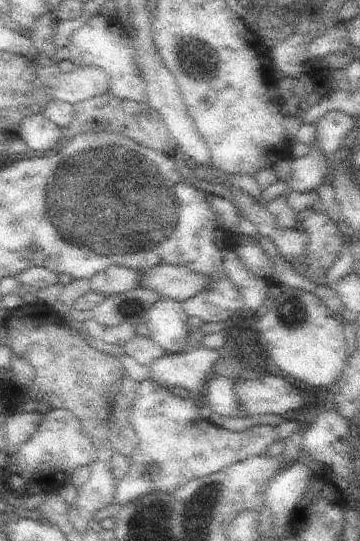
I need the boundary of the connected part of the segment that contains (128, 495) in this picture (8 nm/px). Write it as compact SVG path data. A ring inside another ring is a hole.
M151 378L144 380L137 388L137 396L130 412L132 427L139 437L138 449L130 456L129 471L119 478L114 502L121 505L141 500L143 497L157 492L173 494L189 480L215 474L229 468L237 461L244 461L250 456L265 455L265 452L278 441L279 426L256 424L246 431L232 431L219 427L208 419L202 419L198 413L199 404L195 398L187 398L187 394L175 394L175 390L157 384ZM157 466L158 474L153 478L145 474L146 467Z

